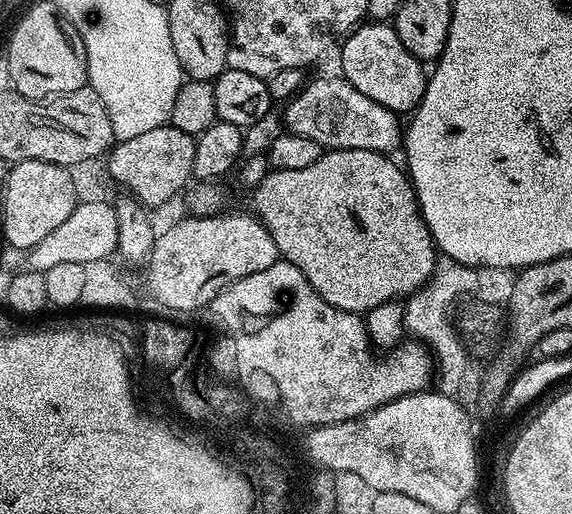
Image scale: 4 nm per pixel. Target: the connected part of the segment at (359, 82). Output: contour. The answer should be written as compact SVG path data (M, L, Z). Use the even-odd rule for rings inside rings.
M364 21L343 36L339 74L378 105L397 113L411 113L422 101L428 84L423 62L402 45L395 26L388 21Z

